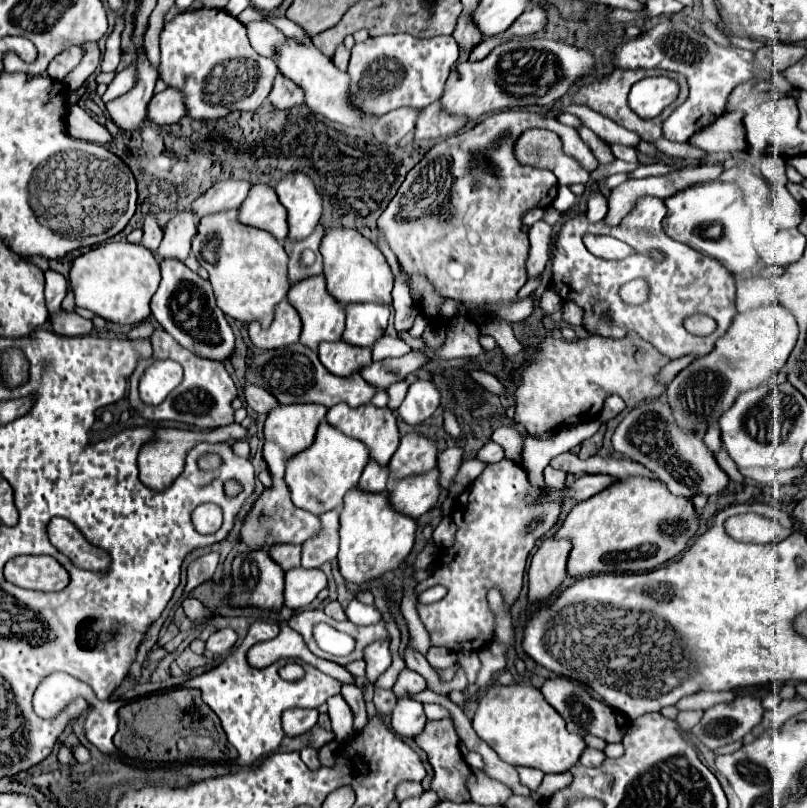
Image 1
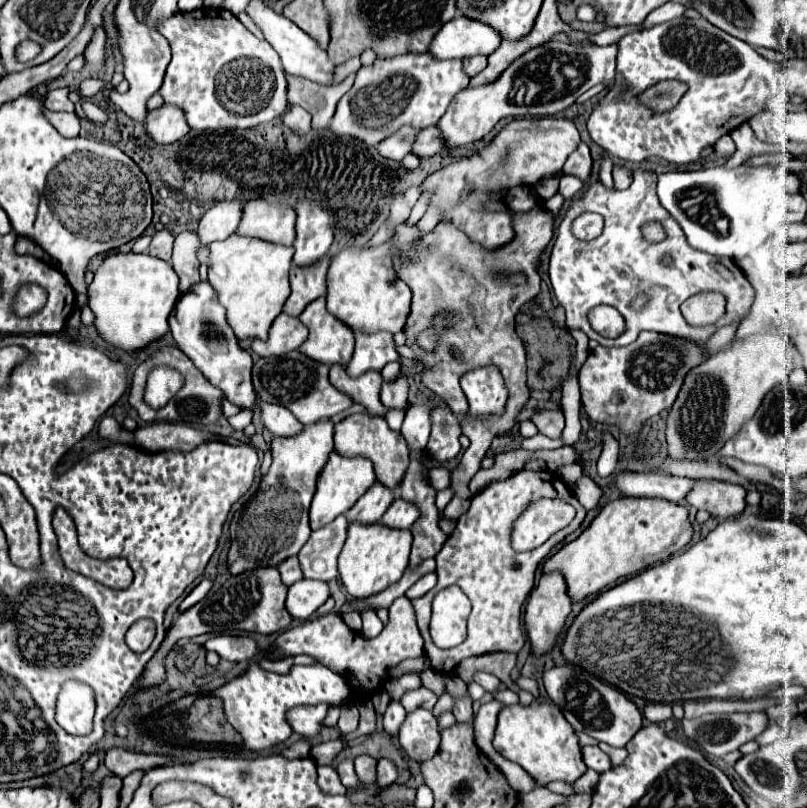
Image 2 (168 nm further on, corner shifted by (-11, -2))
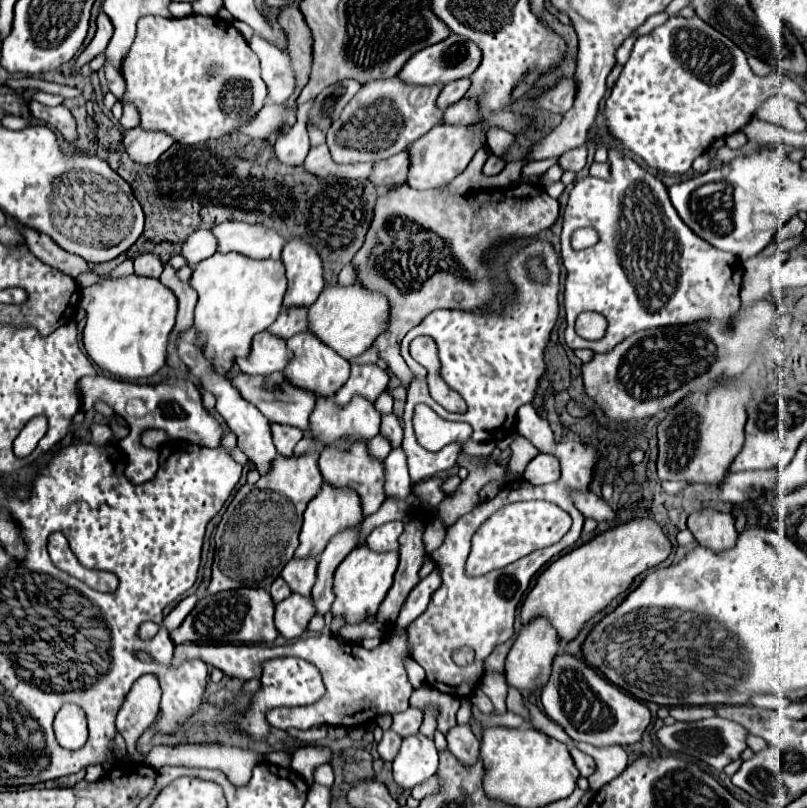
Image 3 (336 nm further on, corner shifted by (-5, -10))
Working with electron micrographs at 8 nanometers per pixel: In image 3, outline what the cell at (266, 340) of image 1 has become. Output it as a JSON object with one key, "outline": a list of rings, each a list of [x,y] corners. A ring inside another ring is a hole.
{"outline":[[[260,332],[252,338],[250,354],[246,358],[238,358],[236,364],[240,372],[248,376],[268,376],[272,372],[280,372],[290,362],[292,352],[286,348],[286,342],[268,334]]]}

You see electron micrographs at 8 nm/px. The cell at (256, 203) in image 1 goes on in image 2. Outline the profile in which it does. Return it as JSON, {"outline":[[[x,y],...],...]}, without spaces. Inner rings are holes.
{"outline":[[[248,200],[236,234],[290,246],[294,242],[294,222],[296,212],[288,204]]]}

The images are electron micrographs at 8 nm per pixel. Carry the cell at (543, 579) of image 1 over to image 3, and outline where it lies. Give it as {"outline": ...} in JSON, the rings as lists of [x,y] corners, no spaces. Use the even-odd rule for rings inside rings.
{"outline":[[[536,618],[530,624],[522,626],[508,658],[506,658],[506,680],[510,686],[518,688],[520,692],[534,692],[536,688],[542,688],[552,672],[552,660],[560,648],[560,640],[556,630],[548,624],[544,618]]]}

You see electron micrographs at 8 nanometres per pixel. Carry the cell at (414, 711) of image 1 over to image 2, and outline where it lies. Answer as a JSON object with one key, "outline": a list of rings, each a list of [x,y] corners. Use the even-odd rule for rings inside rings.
{"outline":[[[418,708],[410,712],[400,728],[400,746],[418,762],[432,758],[438,752],[440,728],[430,710]]]}

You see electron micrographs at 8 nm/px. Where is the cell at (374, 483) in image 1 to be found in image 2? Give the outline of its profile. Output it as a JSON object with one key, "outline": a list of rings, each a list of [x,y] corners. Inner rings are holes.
{"outline":[[[374,482],[366,490],[366,494],[362,494],[360,500],[352,506],[352,510],[346,512],[346,516],[348,520],[358,520],[362,524],[378,522],[392,504],[392,500],[394,500],[394,490],[384,486],[382,482]]]}

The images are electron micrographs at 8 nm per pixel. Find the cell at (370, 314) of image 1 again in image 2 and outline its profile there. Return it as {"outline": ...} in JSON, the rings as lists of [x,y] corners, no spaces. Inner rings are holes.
{"outline":[[[354,332],[356,338],[356,350],[354,356],[348,364],[348,374],[350,376],[360,376],[368,370],[382,370],[384,364],[398,360],[398,352],[396,352],[396,344],[394,344],[394,336],[390,332],[374,332],[374,334],[366,334],[366,332]]]}

